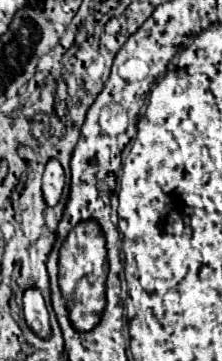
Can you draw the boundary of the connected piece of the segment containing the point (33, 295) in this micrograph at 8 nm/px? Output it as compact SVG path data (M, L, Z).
M25 290L23 296L23 310L25 310L25 320L31 330L35 330L41 338L49 336L49 314L43 302L43 296L39 290Z

